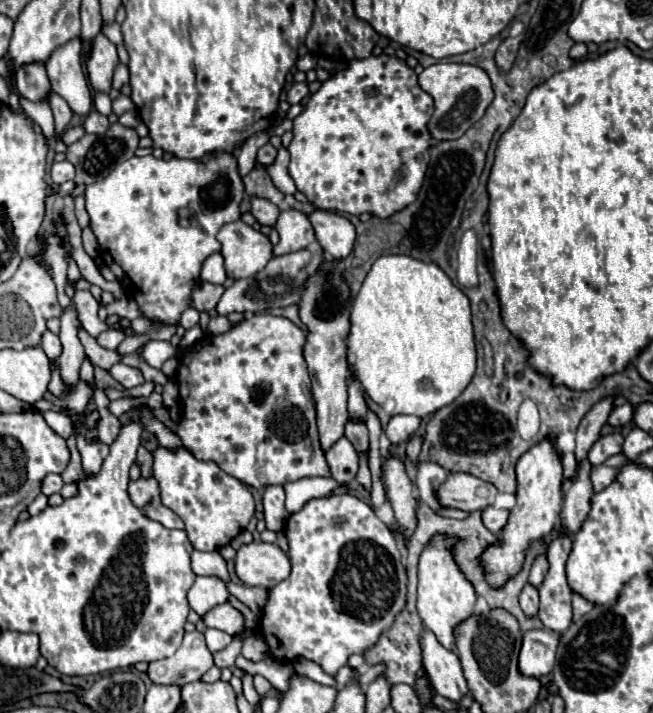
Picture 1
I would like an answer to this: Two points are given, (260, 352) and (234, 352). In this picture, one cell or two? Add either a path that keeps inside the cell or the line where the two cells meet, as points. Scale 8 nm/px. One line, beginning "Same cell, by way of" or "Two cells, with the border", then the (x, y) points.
Same cell, by way of (247, 354)

